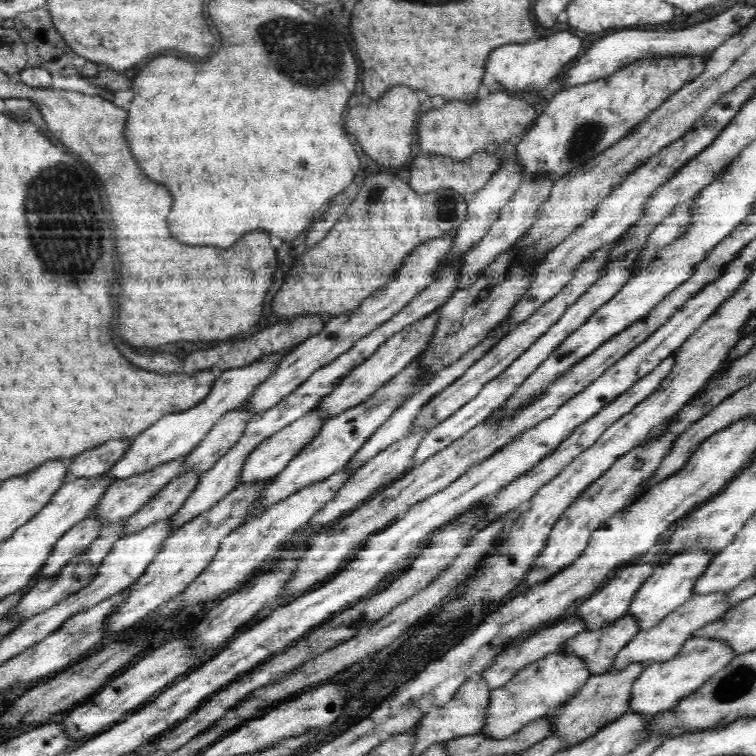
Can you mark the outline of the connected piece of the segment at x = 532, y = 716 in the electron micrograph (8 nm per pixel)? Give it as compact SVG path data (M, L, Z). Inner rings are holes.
M570 654L548 655L532 661L522 667L502 687L489 692L489 703L486 704L485 724L482 724L481 734L490 739L503 739L525 724L548 716L554 709L560 708L570 700L583 684L592 676L582 663L579 656Z

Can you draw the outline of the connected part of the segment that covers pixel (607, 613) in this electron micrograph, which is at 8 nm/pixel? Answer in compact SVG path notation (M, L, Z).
M632 563L624 566L624 570L616 570L610 582L578 606L578 616L585 628L596 630L626 615L635 592L652 576L654 569L654 565Z

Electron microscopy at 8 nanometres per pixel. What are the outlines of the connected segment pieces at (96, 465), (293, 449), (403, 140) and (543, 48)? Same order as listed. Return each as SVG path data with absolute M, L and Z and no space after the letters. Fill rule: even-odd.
M108 439L106 444L86 450L70 464L66 481L105 474L124 456L130 446L130 439Z
M312 409L307 412L302 418L295 420L292 424L285 426L262 443L246 458L244 467L242 467L242 474L240 474L239 484L258 484L262 480L273 480L288 464L298 455L310 440L320 432L324 419L320 417L320 411Z
M396 86L390 88L384 96L380 96L378 102L370 100L350 108L346 116L346 130L358 140L365 154L374 158L376 162L384 166L402 166L408 160L409 164L414 123L418 118L419 108L420 100L416 96L416 90L408 86Z
M558 32L548 38L540 38L536 42L498 46L496 50L492 50L490 58L486 60L486 70L494 74L497 82L510 92L534 93L544 90L546 85L562 72L566 64L576 59L584 49L585 46L582 46L582 40L578 36L570 32Z

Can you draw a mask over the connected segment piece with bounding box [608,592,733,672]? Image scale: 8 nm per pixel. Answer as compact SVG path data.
M725 592L710 595L692 595L681 607L673 610L652 628L638 631L614 656L609 672L618 672L632 663L666 662L681 652L683 644L691 638L691 632L717 621L730 607Z

